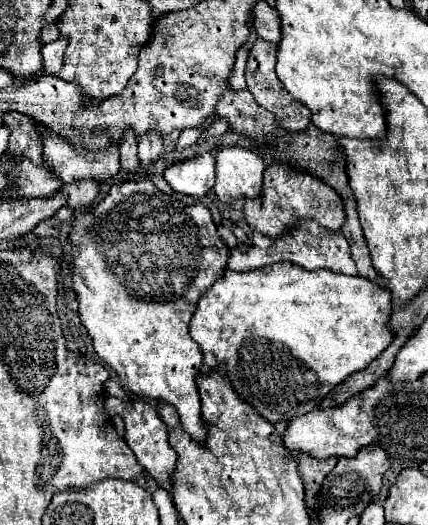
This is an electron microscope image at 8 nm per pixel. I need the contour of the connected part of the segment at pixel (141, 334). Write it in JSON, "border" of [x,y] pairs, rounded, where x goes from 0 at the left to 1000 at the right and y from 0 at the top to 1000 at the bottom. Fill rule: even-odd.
{"border":[[[290,345],[290,349],[271,349],[257,356],[252,371],[243,379],[234,379],[210,406],[196,406],[187,417],[178,417],[168,425],[168,440],[164,440],[164,459],[173,467],[173,490],[164,493],[168,501],[168,550],[182,562],[187,573],[187,608],[201,619],[210,642],[215,642],[215,657],[229,672],[229,680],[238,688],[248,688],[280,718],[280,730],[294,733],[313,752],[322,756],[341,756],[350,764],[379,764],[393,768],[402,775],[411,775],[425,813],[449,829],[449,836],[463,848],[477,848],[481,840],[481,821],[486,821],[486,806],[472,794],[472,768],[467,768],[467,752],[463,752],[463,730],[458,722],[472,710],[477,699],[477,672],[467,669],[463,653],[444,646],[444,630],[439,630],[439,615],[449,596],[458,592],[458,577],[463,570],[477,562],[477,554],[523,524],[528,516],[528,497],[533,497],[533,470],[514,459],[509,444],[505,444],[505,429],[495,421],[495,410],[486,402],[486,394],[477,394],[472,387],[458,390],[425,390],[421,383],[411,383],[407,375],[374,368],[355,345]]]}

